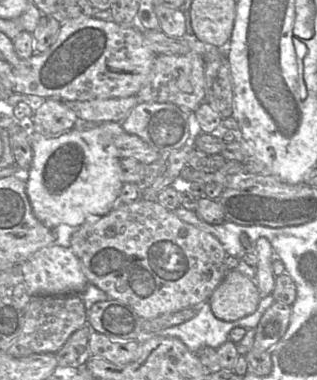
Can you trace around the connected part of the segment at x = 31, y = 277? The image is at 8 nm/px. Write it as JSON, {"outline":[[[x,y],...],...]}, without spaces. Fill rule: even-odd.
{"outline":[[[52,244],[33,253],[18,266],[20,279],[26,285],[30,296],[80,294],[88,281],[81,263],[70,247]]]}

